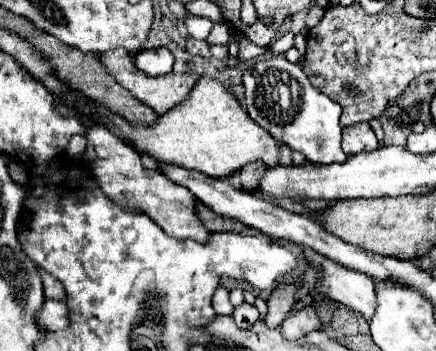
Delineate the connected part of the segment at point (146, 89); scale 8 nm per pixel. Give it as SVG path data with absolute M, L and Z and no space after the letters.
M115 48L115 52L105 52L101 54L101 60L107 68L107 72L111 72L111 76L115 76L115 80L127 88L137 100L141 100L143 104L151 106L157 114L169 112L171 108L179 106L183 100L187 100L187 96L191 94L191 88L197 84L197 80L201 78L201 74L195 72L187 72L187 74L167 74L167 76L147 76L143 72L139 72L139 68L135 66L133 58L129 52L123 52L123 48Z

